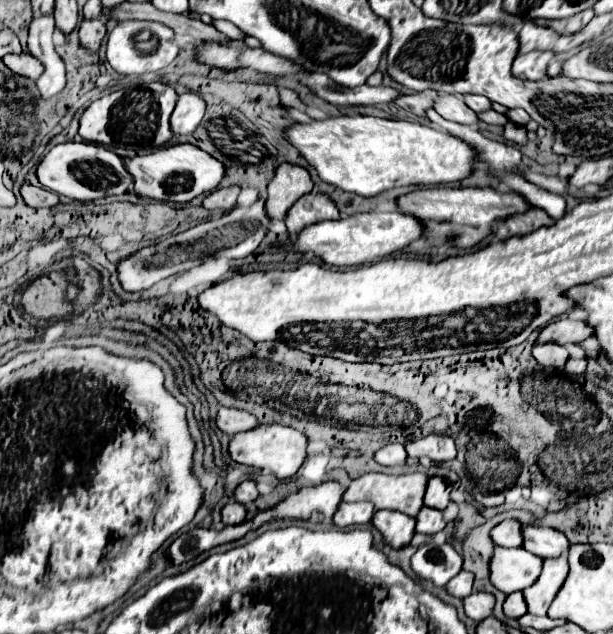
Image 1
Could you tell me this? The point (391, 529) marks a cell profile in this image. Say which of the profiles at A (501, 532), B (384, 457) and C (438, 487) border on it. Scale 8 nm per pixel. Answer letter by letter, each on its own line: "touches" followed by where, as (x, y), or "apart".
A: apart
B: apart
C: apart

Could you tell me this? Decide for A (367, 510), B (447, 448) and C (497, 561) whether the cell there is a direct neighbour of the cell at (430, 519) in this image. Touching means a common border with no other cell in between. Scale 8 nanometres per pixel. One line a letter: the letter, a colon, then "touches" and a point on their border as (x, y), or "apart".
A: apart
B: apart
C: apart

